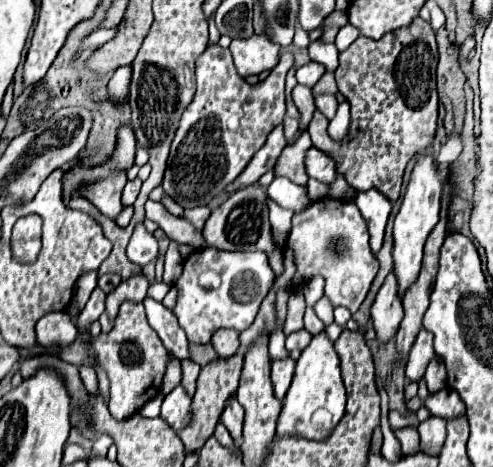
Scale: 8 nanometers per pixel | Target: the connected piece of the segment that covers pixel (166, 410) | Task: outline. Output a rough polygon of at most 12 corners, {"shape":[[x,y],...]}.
{"shape":[[177,386],[161,406],[161,418],[177,430],[191,418],[191,398]]}

